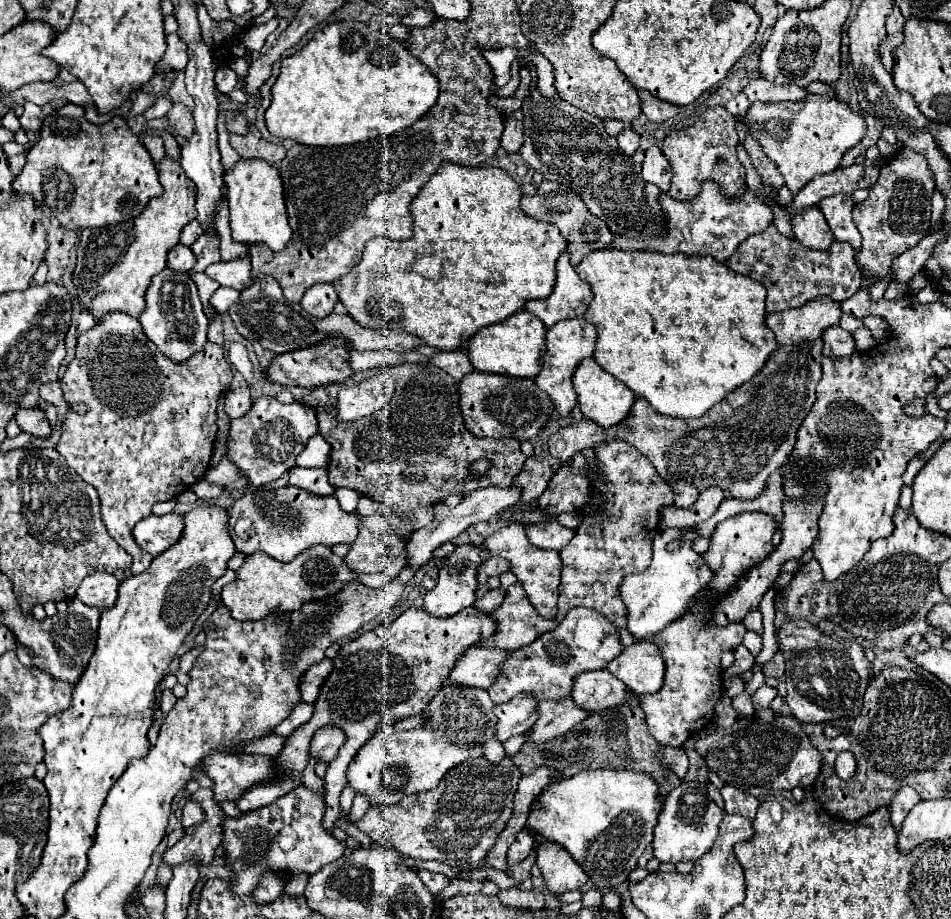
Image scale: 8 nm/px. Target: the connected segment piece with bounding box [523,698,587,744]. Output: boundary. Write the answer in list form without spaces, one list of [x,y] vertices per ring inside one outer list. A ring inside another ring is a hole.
[[[571,698],[561,700],[561,702],[551,702],[545,700],[543,704],[537,706],[537,722],[523,732],[527,742],[539,744],[541,740],[551,740],[555,736],[565,734],[571,730],[575,724],[579,724],[583,718],[587,718],[587,712],[577,708]]]

